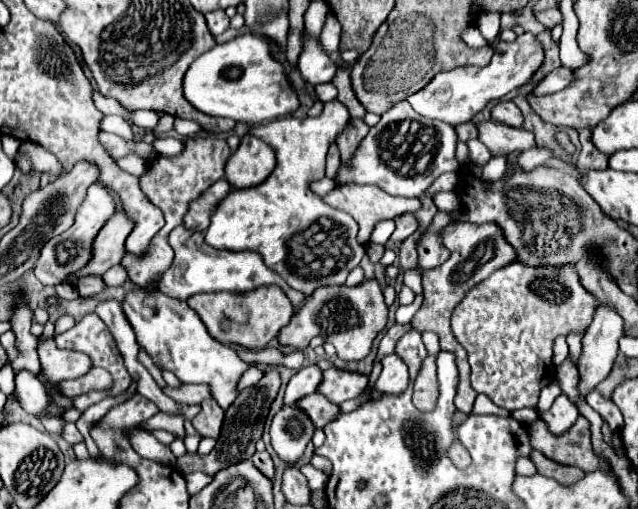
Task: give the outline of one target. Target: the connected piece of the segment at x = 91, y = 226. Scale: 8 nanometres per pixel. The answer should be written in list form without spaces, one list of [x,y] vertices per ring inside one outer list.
[[[98,183],[88,187],[86,199],[82,201],[82,205],[76,211],[74,217],[74,225],[64,231],[58,237],[52,237],[44,247],[42,247],[42,255],[36,263],[34,275],[44,283],[44,285],[58,285],[64,277],[68,277],[70,273],[78,271],[82,265],[86,265],[86,261],[90,259],[90,245],[94,235],[98,233],[98,229],[106,223],[106,219],[114,213],[114,199],[110,195],[110,191],[106,187],[100,187]]]

